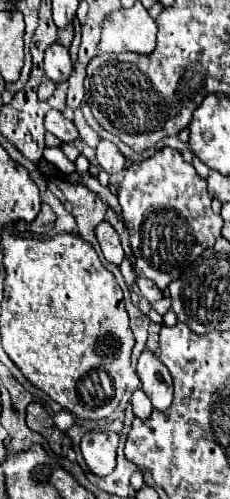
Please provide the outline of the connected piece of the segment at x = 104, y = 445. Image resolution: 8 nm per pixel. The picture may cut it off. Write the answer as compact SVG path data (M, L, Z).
M88 432L82 438L82 454L92 474L108 476L116 466L118 434L114 432Z

